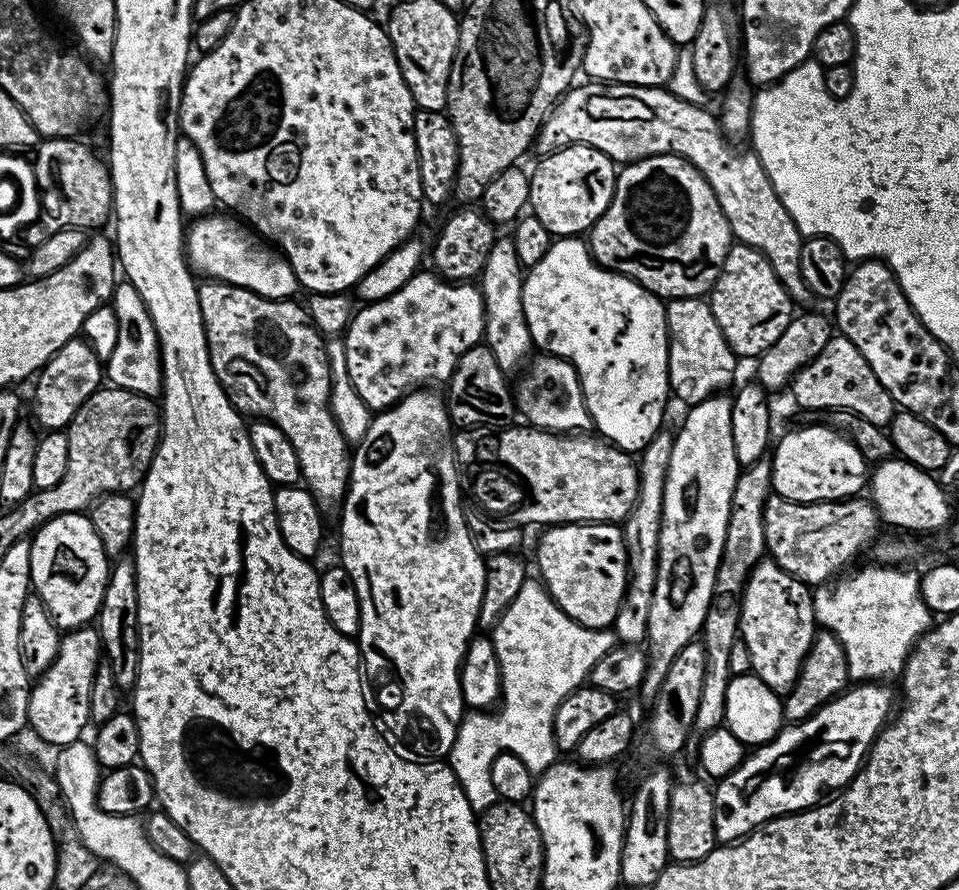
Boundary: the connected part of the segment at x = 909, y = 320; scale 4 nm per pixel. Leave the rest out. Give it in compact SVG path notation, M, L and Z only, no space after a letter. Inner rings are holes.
M882 260L859 261L845 280L844 289L837 297L834 307L836 307L834 322L837 331L846 338L850 338L852 343L856 340L936 340L909 304L891 268Z

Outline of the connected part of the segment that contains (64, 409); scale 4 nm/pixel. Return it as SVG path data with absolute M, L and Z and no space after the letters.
M77 338L66 342L51 356L35 377L36 393L32 396L35 423L44 430L64 430L102 384L102 362L94 354L87 340Z

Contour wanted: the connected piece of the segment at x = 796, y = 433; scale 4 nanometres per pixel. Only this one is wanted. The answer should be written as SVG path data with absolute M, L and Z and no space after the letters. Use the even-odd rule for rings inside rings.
M809 422L805 428L796 428L778 440L770 456L775 495L799 504L817 504L823 500L856 498L863 493L860 492L863 488L865 491L870 480L869 461L865 460L855 439L845 433L835 432L827 424Z

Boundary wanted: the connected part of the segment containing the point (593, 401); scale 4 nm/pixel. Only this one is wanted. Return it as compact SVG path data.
M556 238L553 239L550 250L546 250L536 265L527 269L521 286L521 310L524 312L524 322L528 324L532 343L541 353L549 356L558 356L572 364L573 370L577 372L580 379L582 391L584 392L585 406L591 416L595 431L607 443L615 444L623 452L639 454L645 446L656 437L656 433L665 427L664 407L670 401L670 389L668 387L668 314L665 301L653 292L648 292L637 280L631 280L629 276L623 276L620 272L611 272L609 268L603 268L592 256L589 245L583 244L580 238Z

